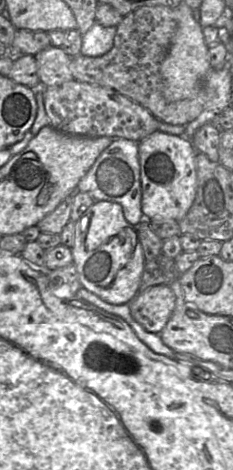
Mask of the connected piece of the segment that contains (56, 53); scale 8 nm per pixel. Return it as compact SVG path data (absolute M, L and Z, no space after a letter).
M51 45L36 54L35 58L37 62L37 73L40 82L46 87L60 85L74 79L70 69L70 63L72 58L68 56L61 47L54 47Z

